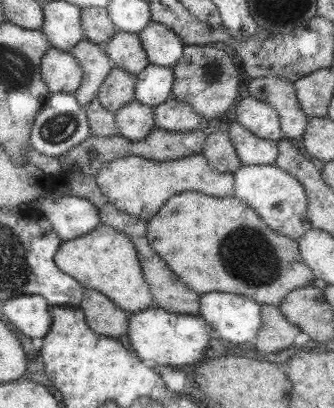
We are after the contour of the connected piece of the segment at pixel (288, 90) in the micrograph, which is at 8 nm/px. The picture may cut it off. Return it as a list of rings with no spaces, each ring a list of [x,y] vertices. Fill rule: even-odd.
[[[268,74],[251,79],[247,90],[249,97],[262,101],[277,112],[283,138],[298,144],[308,117],[297,103],[294,83]]]

